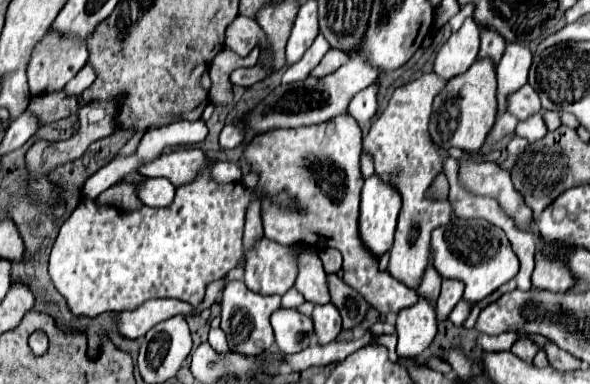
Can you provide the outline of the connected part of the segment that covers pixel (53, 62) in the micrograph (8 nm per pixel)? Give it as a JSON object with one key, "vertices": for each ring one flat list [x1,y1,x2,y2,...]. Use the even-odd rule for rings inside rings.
{"vertices":[[46,33,32,53,28,65,31,95,48,95,62,91,64,85,86,65,86,43,62,39,56,33]]}

